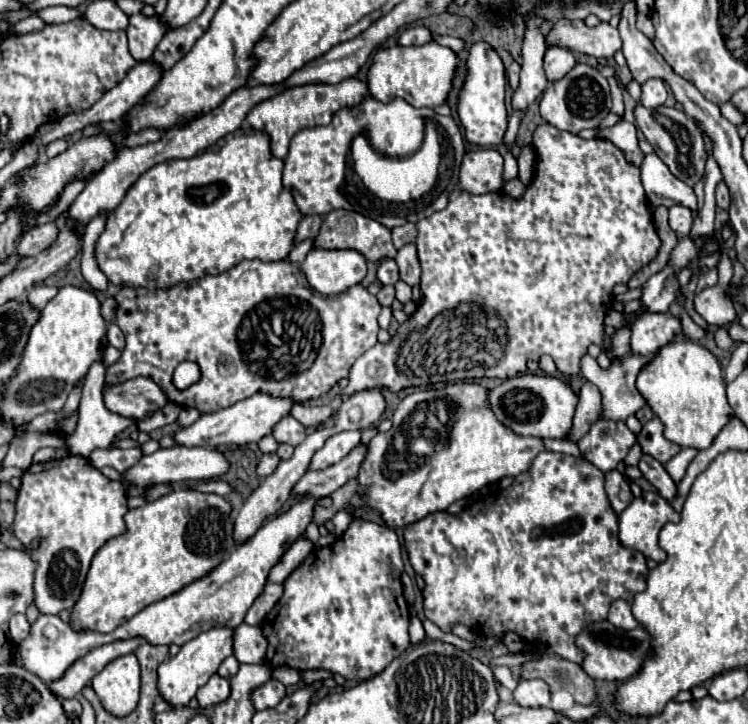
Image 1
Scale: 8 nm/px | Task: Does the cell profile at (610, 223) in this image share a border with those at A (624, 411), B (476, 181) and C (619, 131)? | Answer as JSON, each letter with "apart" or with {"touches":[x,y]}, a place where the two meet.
{"A":{"touches":[580,362]},"B":{"touches":[479,193]},"C":{"touches":[612,144]}}

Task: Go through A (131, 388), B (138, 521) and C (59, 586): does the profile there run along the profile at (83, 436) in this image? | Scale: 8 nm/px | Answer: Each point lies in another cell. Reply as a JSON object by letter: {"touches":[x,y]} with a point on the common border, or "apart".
{"A":{"touches":[111,410]},"B":"apart","C":{"touches":[78,455]}}

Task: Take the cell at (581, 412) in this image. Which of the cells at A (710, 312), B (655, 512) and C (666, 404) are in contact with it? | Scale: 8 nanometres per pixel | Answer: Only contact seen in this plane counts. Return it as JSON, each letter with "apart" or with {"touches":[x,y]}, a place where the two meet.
{"A":"apart","B":"apart","C":"apart"}

